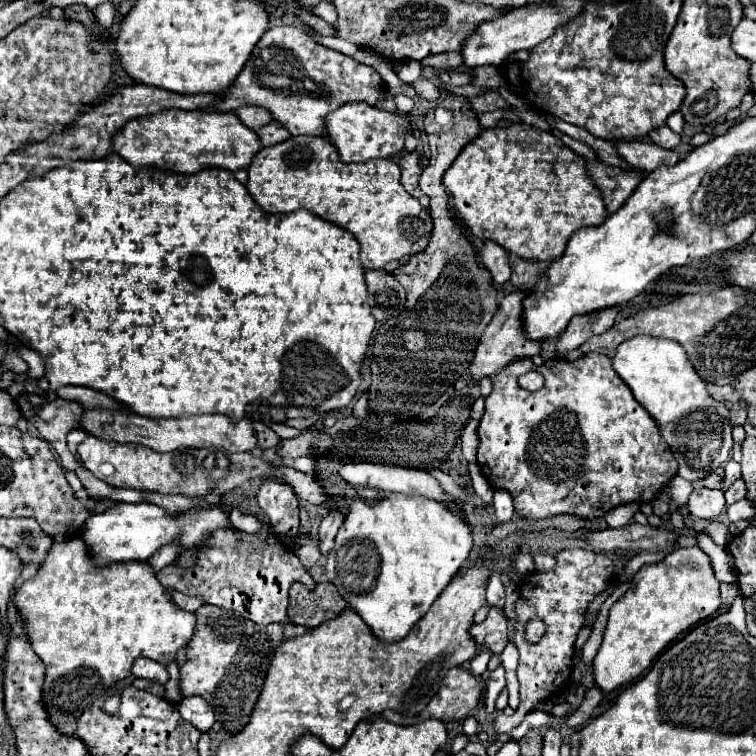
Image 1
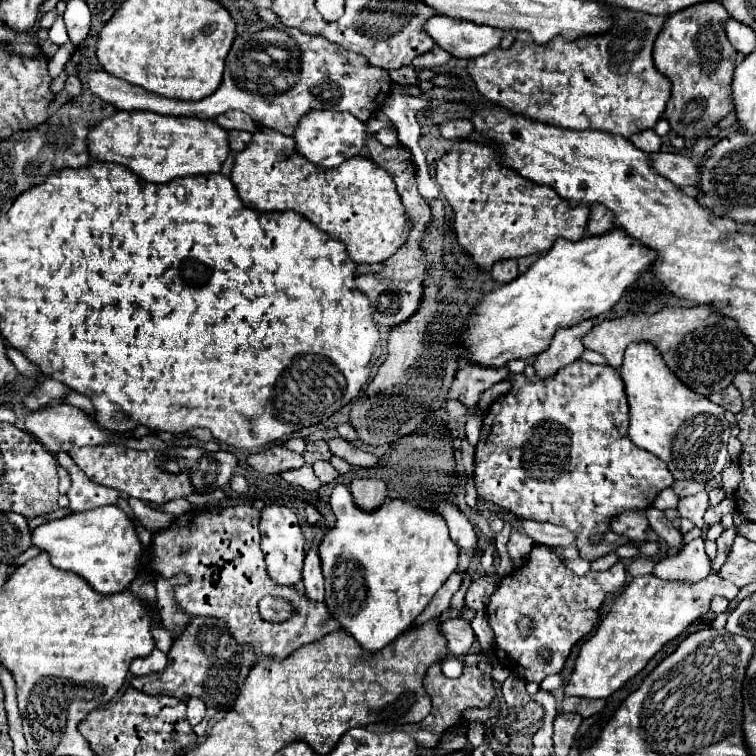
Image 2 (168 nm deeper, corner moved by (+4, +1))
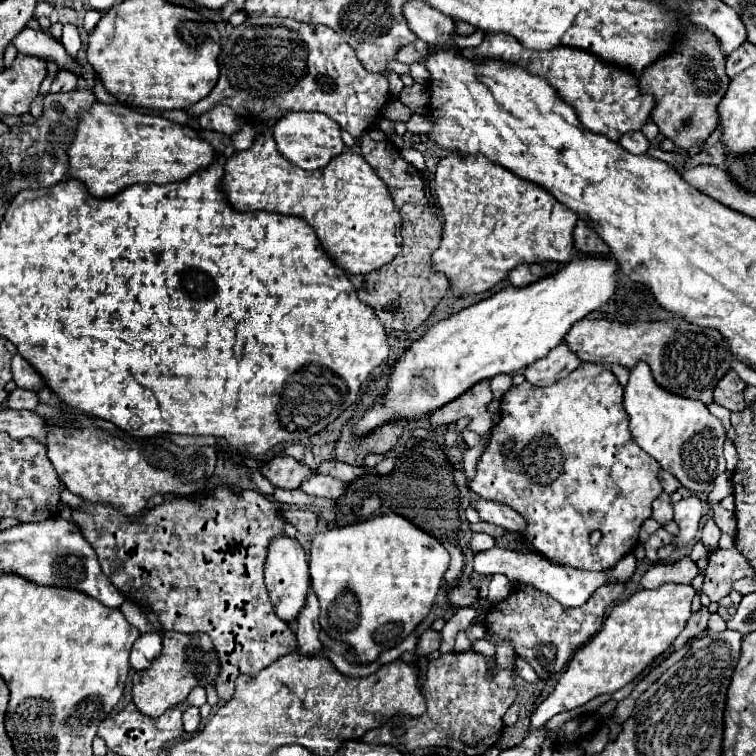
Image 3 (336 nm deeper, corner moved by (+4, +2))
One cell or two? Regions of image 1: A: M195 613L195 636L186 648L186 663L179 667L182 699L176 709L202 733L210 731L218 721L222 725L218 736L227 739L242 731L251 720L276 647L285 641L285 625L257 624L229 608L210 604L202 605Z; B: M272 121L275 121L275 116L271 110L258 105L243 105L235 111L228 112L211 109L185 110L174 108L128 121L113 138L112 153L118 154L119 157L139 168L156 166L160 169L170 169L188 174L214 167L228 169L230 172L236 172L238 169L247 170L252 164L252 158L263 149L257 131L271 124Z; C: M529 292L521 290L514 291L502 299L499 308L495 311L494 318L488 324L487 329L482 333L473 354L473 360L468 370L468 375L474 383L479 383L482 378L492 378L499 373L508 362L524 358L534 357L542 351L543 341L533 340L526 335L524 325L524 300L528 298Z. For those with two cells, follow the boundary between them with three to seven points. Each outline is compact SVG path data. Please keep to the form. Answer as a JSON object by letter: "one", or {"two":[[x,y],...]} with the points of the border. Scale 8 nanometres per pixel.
{"A":{"two":[[182,698],[191,694],[200,695],[210,706],[216,720]]},"B":{"two":[[235,111],[245,123],[256,132]]},"C":"one"}

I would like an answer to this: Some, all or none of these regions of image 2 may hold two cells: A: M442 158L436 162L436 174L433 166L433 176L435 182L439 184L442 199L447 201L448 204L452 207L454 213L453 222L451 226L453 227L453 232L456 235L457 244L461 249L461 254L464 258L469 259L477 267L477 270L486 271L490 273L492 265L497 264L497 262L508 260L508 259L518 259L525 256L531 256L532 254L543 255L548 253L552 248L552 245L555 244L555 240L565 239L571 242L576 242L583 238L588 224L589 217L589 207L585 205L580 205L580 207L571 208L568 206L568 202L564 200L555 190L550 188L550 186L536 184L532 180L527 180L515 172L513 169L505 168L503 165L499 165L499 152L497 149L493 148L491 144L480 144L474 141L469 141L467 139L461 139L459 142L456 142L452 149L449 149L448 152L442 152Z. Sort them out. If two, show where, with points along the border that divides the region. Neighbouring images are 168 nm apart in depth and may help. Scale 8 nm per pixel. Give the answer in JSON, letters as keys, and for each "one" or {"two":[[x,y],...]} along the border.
{"A":"one"}

